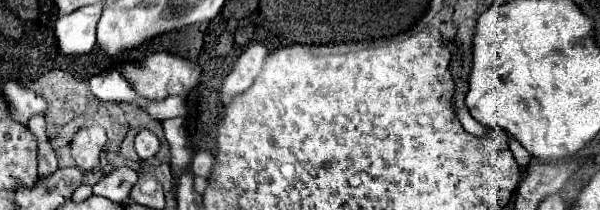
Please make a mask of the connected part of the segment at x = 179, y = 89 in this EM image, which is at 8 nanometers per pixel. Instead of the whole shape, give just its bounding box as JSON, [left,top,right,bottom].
[122,52,200,102]

